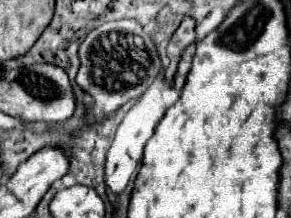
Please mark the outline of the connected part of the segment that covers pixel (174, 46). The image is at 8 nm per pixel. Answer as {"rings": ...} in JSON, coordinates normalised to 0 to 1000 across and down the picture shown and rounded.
{"rings":[[[636,78],[615,115],[615,133],[595,151],[588,188],[581,188],[581,216],[574,216],[574,261],[581,261],[581,307],[567,326],[567,362],[574,372],[595,372],[595,344],[608,326],[608,289],[615,289],[615,261],[629,243],[629,225],[643,206],[656,206],[670,188],[670,96],[656,78]]]}

